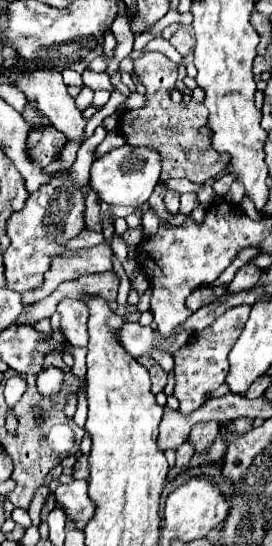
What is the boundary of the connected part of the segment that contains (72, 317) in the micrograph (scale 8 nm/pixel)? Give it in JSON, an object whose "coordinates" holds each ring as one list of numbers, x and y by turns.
{"coordinates":[[65,298,59,302,57,312,61,314,61,328,65,332,65,338,73,346,87,346,87,312,85,304,81,300]]}

